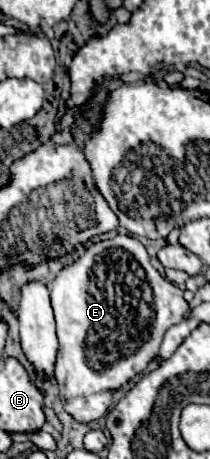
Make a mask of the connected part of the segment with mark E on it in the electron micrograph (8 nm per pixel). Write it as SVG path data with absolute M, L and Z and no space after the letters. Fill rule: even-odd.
M116 235L116 237L112 237L112 239L106 239L106 241L100 241L100 243L94 243L94 245L90 245L90 247L88 247L88 249L86 249L86 251L84 251L84 253L82 253L82 255L80 255L80 257L78 257L78 259L76 259L76 261L72 261L72 263L68 263L68 265L64 265L64 267L62 267L62 269L60 269L60 271L58 271L58 275L56 275L56 279L54 279L54 281L52 281L52 285L50 285L50 299L52 299L52 309L54 309L54 317L56 317L56 335L58 335L58 341L60 341L60 347L58 347L58 355L56 355L56 367L54 367L54 373L56 373L56 379L58 379L58 383L60 383L60 399L62 399L62 403L64 403L64 409L66 409L66 411L68 411L68 413L70 413L70 415L72 415L72 417L74 417L74 419L76 419L76 421L80 421L80 423L90 423L90 421L94 421L94 419L100 419L100 417L102 417L102 415L104 415L104 413L106 413L106 411L108 411L108 407L110 407L110 403L112 403L112 393L110 393L110 391L114 391L114 389L118 389L118 387L122 387L122 385L124 385L124 383L128 383L128 381L130 381L130 379L132 379L132 377L136 377L136 375L140 375L140 371L144 371L144 369L146 369L146 367L148 367L148 363L150 363L150 361L152 361L152 359L154 359L154 357L156 357L156 355L158 355L158 347L160 347L160 343L162 343L162 337L164 337L164 333L166 333L166 331L168 331L168 329L170 329L170 327L172 327L172 325L176 325L176 323L180 323L180 321L182 321L182 319L184 319L184 315L186 315L186 313L188 313L188 311L190 311L190 309L188 309L188 303L186 303L186 299L184 299L184 295L182 295L182 291L180 291L180 289L178 289L178 287L176 287L176 285L174 285L174 283L172 283L172 281L168 281L168 279L166 279L166 277L164 277L164 275L160 275L160 271L158 271L158 269L156 269L156 267L154 267L154 265L152 265L152 263L150 263L150 259L148 259L148 253L146 253L146 249L144 249L144 245L142 245L142 243L140 243L140 241L138 241L138 239L136 239L136 237L130 237L130 235ZM98 255L114 255L114 263L112 263L112 259L104 259L104 261L102 261L102 257L98 257Z

